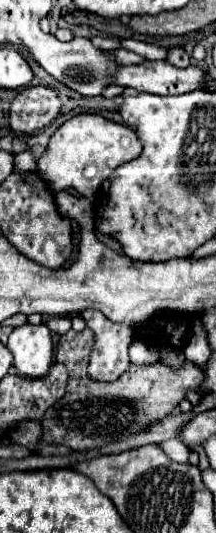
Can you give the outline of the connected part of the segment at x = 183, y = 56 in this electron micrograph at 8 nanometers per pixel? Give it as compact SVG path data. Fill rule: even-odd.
M170 48L166 60L168 60L170 64L178 66L178 68L186 68L186 66L188 66L188 52L182 50L182 48Z

